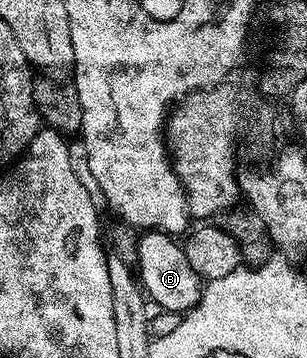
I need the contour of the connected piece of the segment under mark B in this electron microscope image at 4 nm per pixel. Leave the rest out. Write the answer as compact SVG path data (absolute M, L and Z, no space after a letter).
M151 228L140 234L143 235L139 238L139 247L135 254L139 257L137 277L143 293L150 301L158 304L160 311L182 316L187 311L194 310L201 300L205 283L197 276L197 272L193 272L182 245L177 244L172 235L165 234L162 230Z

